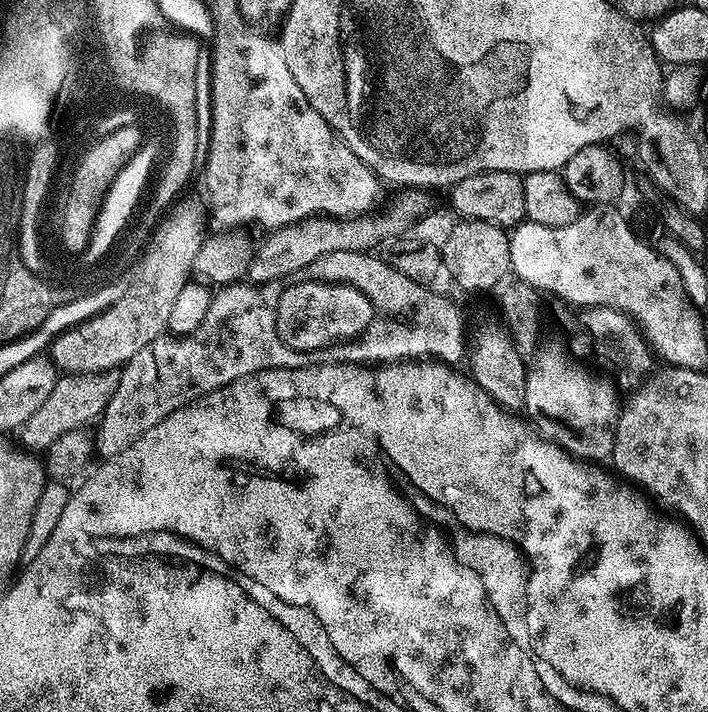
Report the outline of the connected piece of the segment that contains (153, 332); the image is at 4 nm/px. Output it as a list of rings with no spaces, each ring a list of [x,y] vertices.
[[[177,199],[168,208],[166,215],[159,221],[159,227],[151,235],[138,264],[140,277],[137,278],[136,285],[125,290],[122,298],[118,298],[118,302],[107,308],[105,312],[100,312],[91,320],[82,321],[81,324],[66,329],[53,341],[50,347],[50,358],[61,373],[91,374],[119,369],[127,364],[130,358],[134,358],[134,354],[138,354],[138,350],[142,350],[147,344],[154,342],[154,338],[165,335],[170,322],[170,310],[174,310],[174,301],[182,291],[182,286],[190,283],[190,277],[194,272],[195,258],[206,239],[208,232],[206,230],[210,228],[210,212],[205,201],[203,199],[200,199],[201,201],[184,199]]]

